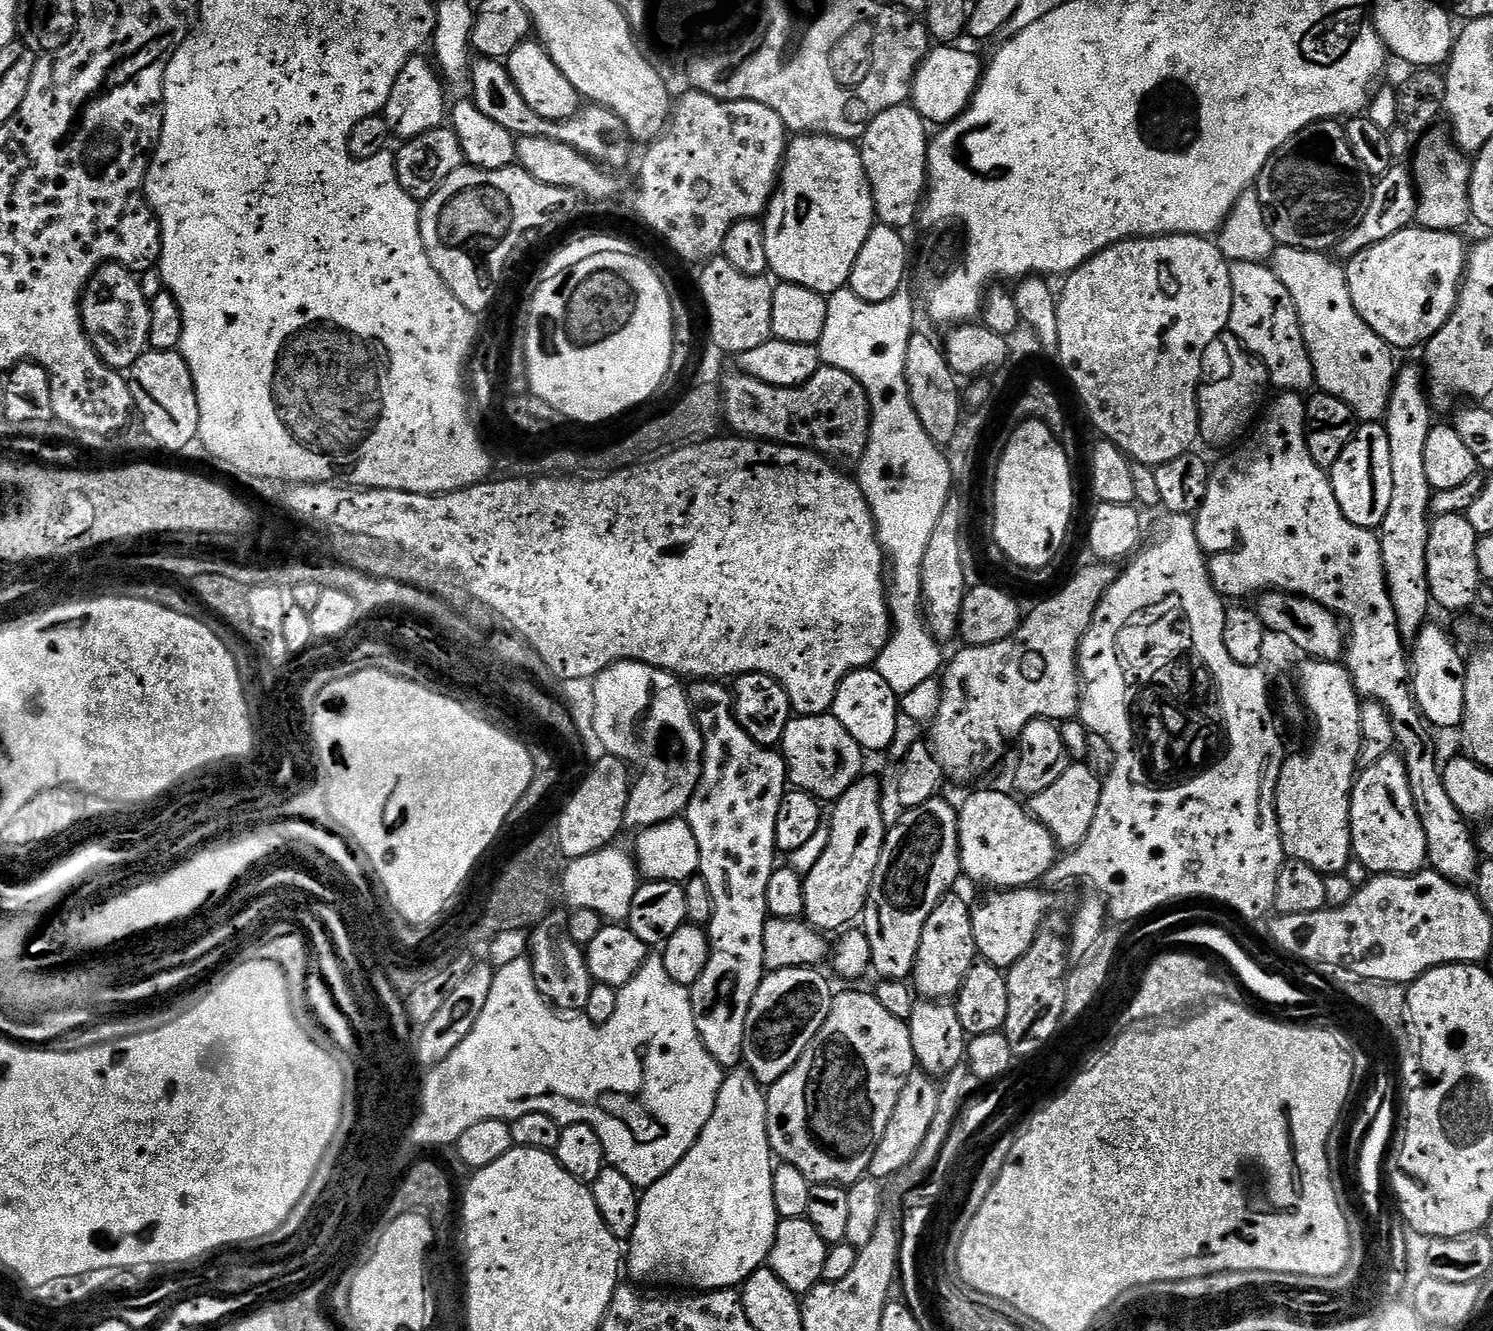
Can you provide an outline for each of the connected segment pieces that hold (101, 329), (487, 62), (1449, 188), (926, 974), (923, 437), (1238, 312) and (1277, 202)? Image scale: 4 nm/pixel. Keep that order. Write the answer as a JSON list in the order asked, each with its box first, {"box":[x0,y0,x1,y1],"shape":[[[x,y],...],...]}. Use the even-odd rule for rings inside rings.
[{"box":[80,264,150,368],"shape":[[[103,264],[92,275],[80,299],[80,317],[92,348],[111,368],[132,368],[148,348],[150,302],[142,294],[139,279],[120,264]]]},{"box":[470,58,634,170],"shape":[[[480,58],[477,61],[477,64],[475,61],[470,68],[470,98],[478,106],[478,110],[482,110],[482,114],[486,114],[486,118],[494,118],[494,122],[498,122],[498,126],[506,126],[506,130],[510,130],[513,136],[517,138],[541,136],[542,138],[550,138],[559,144],[570,146],[582,153],[583,156],[589,156],[605,170],[617,170],[616,168],[627,166],[628,159],[632,156],[634,141],[629,136],[628,127],[624,125],[622,118],[618,118],[618,114],[614,114],[608,108],[584,106],[570,120],[547,120],[538,114],[534,114],[534,110],[530,110],[530,106],[526,106],[526,98],[522,98],[518,86],[514,86],[507,67],[501,61],[487,58]]]},{"box":[1410,130,1474,232],"shape":[[[1429,130],[1419,137],[1420,145],[1415,145],[1411,157],[1410,175],[1417,198],[1415,223],[1435,232],[1456,232],[1472,220],[1470,186],[1474,164],[1447,131],[1436,131]]]},{"box":[911,894,978,1002],"shape":[[[949,894],[940,900],[938,906],[930,910],[930,918],[926,918],[926,926],[922,926],[922,942],[911,979],[916,980],[915,991],[921,997],[930,1000],[944,1002],[955,997],[970,966],[978,959],[972,925],[973,905],[967,904],[962,897],[956,895]]]},{"box":[818,286,954,698],"shape":[[[845,286],[839,292],[833,292],[828,300],[828,325],[818,345],[821,361],[829,368],[846,370],[846,374],[858,378],[868,395],[868,448],[858,465],[858,483],[872,511],[876,537],[884,547],[885,557],[890,561],[892,614],[892,635],[888,637],[888,645],[882,650],[874,667],[878,674],[882,674],[882,678],[886,678],[890,690],[894,690],[900,698],[910,690],[915,690],[926,679],[936,678],[946,660],[946,656],[940,653],[942,644],[933,636],[925,620],[922,564],[934,526],[941,517],[948,496],[954,492],[954,475],[948,465],[945,449],[934,443],[926,430],[922,430],[922,422],[918,422],[918,414],[910,402],[910,386],[906,386],[906,346],[910,346],[913,331],[912,296],[908,290],[898,291],[894,298],[875,304],[858,298],[858,294]]]},{"box":[1229,261,1315,394],"shape":[[[1231,261],[1229,268],[1232,290],[1229,333],[1267,366],[1269,383],[1277,391],[1301,394],[1309,391],[1315,385],[1313,363],[1289,290],[1265,263]]]},{"box":[1254,119,1370,253],"shape":[[[1339,119],[1319,120],[1294,134],[1262,166],[1260,177],[1254,185],[1257,198],[1262,202],[1266,226],[1274,234],[1277,245],[1285,248],[1301,248],[1311,252],[1327,253],[1356,227],[1370,199],[1369,189],[1364,189],[1366,173],[1355,157],[1348,141],[1345,125]]]}]

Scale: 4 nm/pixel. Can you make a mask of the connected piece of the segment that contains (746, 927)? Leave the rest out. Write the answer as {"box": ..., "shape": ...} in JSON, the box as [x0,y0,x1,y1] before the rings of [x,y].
{"box":[686,680,788,1070],"shape":[[[701,680],[690,688],[690,700],[695,705],[696,725],[700,727],[704,743],[704,763],[700,781],[690,798],[686,819],[694,838],[698,841],[700,859],[699,876],[710,886],[710,898],[714,898],[712,921],[706,925],[708,933],[708,961],[693,984],[692,1009],[694,1026],[720,1067],[725,1070],[741,1067],[744,1059],[744,1035],[746,1014],[750,1014],[750,1002],[758,994],[758,986],[764,981],[766,969],[762,954],[762,930],[770,919],[766,906],[766,885],[770,874],[777,868],[778,849],[774,838],[774,825],[778,823],[778,806],[782,802],[788,782],[788,764],[776,748],[763,748],[736,720],[734,696],[715,680]]]}

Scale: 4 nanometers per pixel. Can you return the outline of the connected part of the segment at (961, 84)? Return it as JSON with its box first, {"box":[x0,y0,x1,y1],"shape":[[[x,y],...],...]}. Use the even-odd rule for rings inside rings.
{"box":[910,44,983,126],"shape":[[[940,44],[933,47],[917,68],[912,83],[910,100],[913,107],[934,126],[949,124],[968,108],[983,76],[983,61],[980,62],[974,53],[956,47],[960,46]]]}

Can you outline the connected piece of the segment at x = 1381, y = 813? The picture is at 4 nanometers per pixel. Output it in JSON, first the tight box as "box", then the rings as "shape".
{"box":[1352,754,1428,876],"shape":[[[1389,754],[1378,758],[1374,766],[1363,769],[1352,786],[1352,850],[1355,859],[1366,866],[1369,873],[1378,876],[1413,876],[1428,864],[1428,847],[1418,810],[1414,806],[1414,794],[1410,794],[1410,782],[1406,766],[1399,755]]]}

